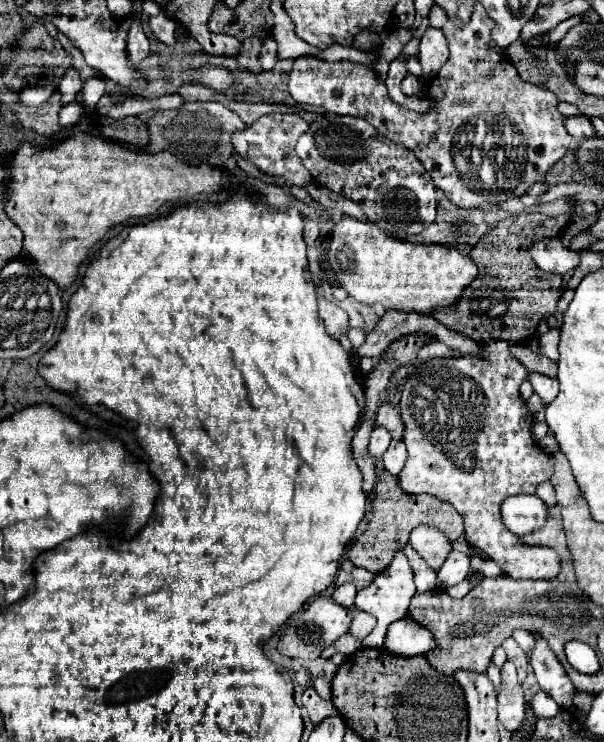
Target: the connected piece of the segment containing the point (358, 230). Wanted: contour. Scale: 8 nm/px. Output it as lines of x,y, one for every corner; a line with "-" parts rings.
342,216
328,244
328,264
350,298
362,304
382,304
386,310
432,314
436,308
456,304
460,292
478,276
470,256
440,244
412,244
388,238
372,222

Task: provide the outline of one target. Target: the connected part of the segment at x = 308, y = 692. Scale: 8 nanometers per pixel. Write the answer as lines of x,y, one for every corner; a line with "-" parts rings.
306,688
304,690
304,694
302,694
302,706
308,710
308,716
310,716
310,720
312,720
314,726
318,726
328,716
336,716
338,714
338,710
334,708
332,700
320,698
314,688

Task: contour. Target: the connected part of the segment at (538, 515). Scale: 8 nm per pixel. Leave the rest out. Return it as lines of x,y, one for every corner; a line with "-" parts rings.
520,494
520,496
508,496
508,500
504,500
500,506
500,514
504,526
512,534
524,536
534,532
546,522
548,506
542,500
538,500
538,496

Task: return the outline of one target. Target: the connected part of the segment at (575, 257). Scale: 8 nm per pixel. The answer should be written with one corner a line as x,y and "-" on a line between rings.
560,238
536,242
528,252
530,252
532,260
536,262
536,266
548,274
564,276
580,264
580,254
564,248

